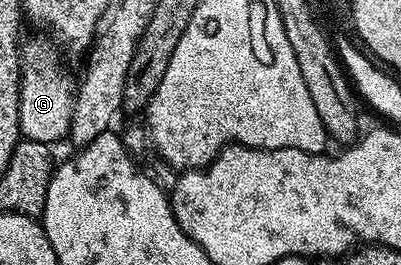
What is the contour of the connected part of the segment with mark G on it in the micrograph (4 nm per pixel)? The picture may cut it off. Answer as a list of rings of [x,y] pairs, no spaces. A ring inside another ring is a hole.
[[[49,39],[46,40],[30,40],[27,44],[25,41],[20,48],[22,57],[20,126],[25,139],[54,146],[57,145],[57,140],[65,141],[69,137],[76,80],[66,73],[66,68],[62,65],[62,56],[57,52],[59,49]]]

